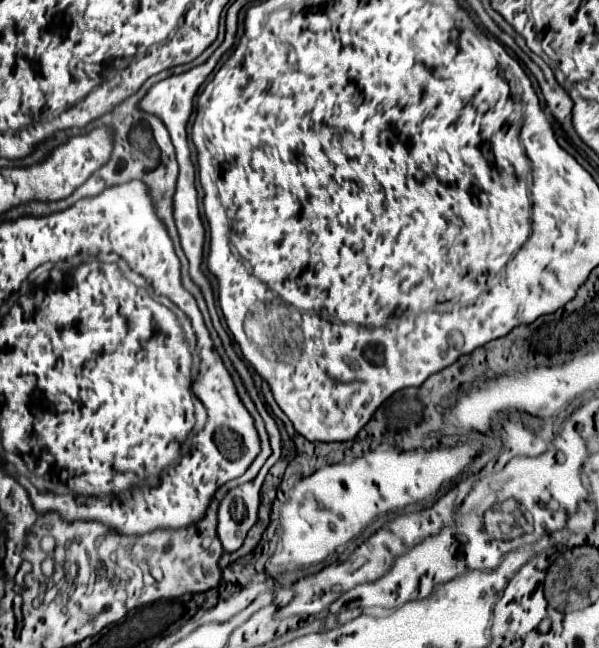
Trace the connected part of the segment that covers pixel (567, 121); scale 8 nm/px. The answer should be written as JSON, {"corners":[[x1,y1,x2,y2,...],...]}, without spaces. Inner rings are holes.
{"corners":[[549,86,549,92,543,92,543,98,547,102,547,108,549,108,551,116,563,126,563,130,573,134,573,124,571,124,573,102,567,96,567,92,561,86]]}

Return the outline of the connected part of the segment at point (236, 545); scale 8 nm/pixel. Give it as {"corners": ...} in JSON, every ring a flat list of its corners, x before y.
{"corners":[[281,442,273,444,273,454,267,458,259,474,233,490,227,492,227,496,219,504,219,524,217,524,217,536,225,548,225,552,235,552,241,548,249,528,257,522,257,508,259,508,259,490,265,480,265,474,269,468,277,462,281,456]]}

